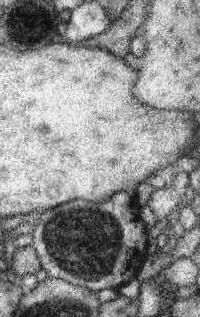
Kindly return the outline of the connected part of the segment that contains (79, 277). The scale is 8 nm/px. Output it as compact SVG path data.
M127 191L117 193L117 197L113 197L111 201L71 201L69 205L61 205L57 209L44 211L34 223L31 236L32 246L40 259L40 265L45 269L49 278L69 281L73 285L79 285L79 287L95 292L107 289L107 287L116 290L121 285L129 283L131 279L135 279L147 253L145 225L139 217L137 203L127 195Z

